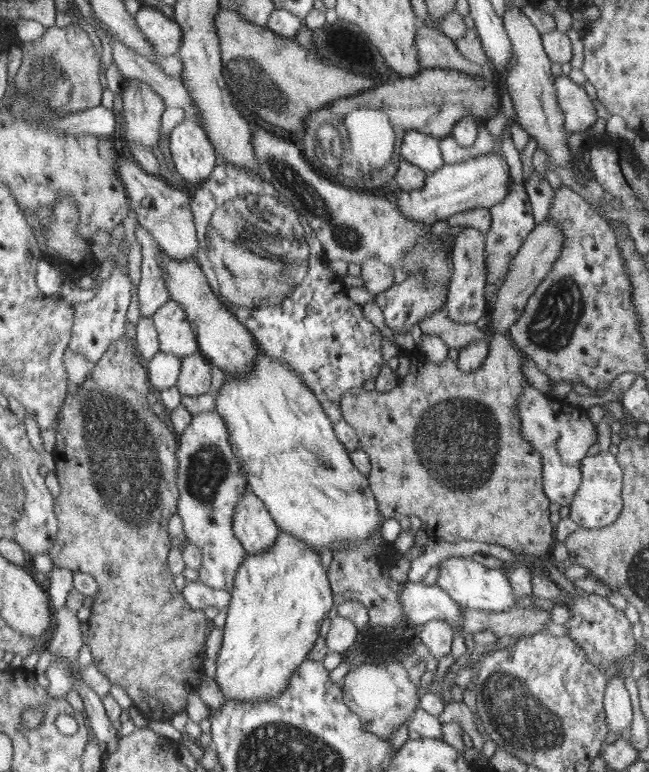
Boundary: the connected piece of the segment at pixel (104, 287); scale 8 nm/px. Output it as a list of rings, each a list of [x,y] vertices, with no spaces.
[[[116,262],[112,272],[110,272],[110,277],[101,284],[93,300],[86,304],[83,302],[74,304],[75,324],[71,329],[71,346],[69,350],[75,354],[84,355],[88,361],[96,364],[116,340],[125,337],[126,314],[131,300],[132,284],[128,268],[124,272],[119,269]]]

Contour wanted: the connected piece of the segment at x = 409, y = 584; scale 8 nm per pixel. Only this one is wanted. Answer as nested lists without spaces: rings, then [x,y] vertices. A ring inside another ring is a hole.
[[[408,580],[399,594],[407,620],[421,627],[432,619],[447,621],[454,631],[463,620],[463,608],[438,585],[426,586]]]

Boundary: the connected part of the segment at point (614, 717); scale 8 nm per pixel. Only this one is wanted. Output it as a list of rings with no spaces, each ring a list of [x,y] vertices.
[[[624,676],[607,679],[606,688],[607,725],[609,732],[613,731],[618,738],[623,738],[622,730],[632,722],[632,705],[624,679]]]

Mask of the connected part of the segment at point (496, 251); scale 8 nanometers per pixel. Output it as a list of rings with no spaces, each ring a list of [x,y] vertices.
[[[506,126],[502,130],[506,138],[502,139],[501,152],[506,159],[508,167],[510,167],[510,177],[508,194],[499,205],[490,208],[492,225],[488,231],[487,240],[487,263],[488,263],[488,285],[487,300],[488,304],[495,302],[498,297],[499,288],[503,282],[507,280],[508,274],[511,272],[512,260],[518,254],[523,242],[527,240],[534,228],[534,216],[532,216],[532,206],[530,206],[529,196],[525,189],[525,179],[523,176],[523,166],[520,160],[520,152],[515,148],[510,130],[510,126]]]

